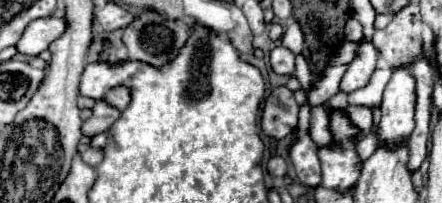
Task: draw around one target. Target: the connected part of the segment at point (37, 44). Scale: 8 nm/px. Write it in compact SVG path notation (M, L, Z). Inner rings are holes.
M47 16L47 18L33 20L27 26L27 32L23 34L23 38L19 40L17 50L21 54L27 54L27 56L39 56L43 50L49 48L49 44L53 40L63 36L65 30L67 30L67 20L65 18Z

